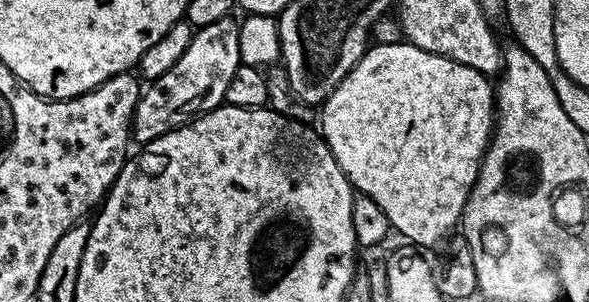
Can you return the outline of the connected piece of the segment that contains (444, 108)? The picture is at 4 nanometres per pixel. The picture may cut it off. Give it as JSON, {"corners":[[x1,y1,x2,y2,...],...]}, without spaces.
{"corners":[[409,40,393,42,392,44,374,44,367,49,362,58,340,80,337,88,331,92,326,101,321,103,322,126,320,133,325,138,336,164,346,173,346,179,358,194,367,194,384,212,395,231,403,234,407,243,415,247,434,246,442,242,450,233,455,233,461,223,462,213,466,201,470,198,472,188,478,179,478,169,482,166,482,155,490,145,494,123,496,121,496,90,491,79,481,74,476,68,466,66,455,58,445,58,443,54,435,54,433,50,426,50,423,46,416,46]]}

